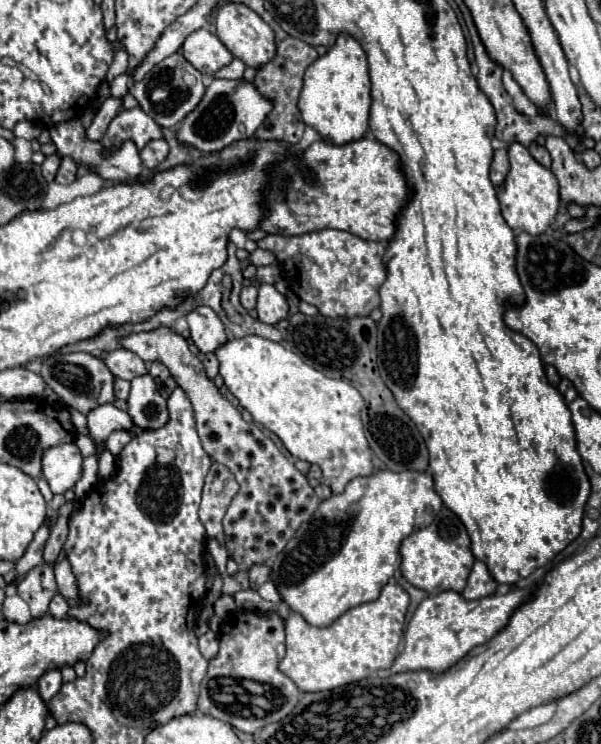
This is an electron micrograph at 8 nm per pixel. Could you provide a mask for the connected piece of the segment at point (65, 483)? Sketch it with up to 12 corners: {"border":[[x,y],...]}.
{"border":[[75,443],[49,447],[41,469],[53,493],[65,493],[81,477]]}

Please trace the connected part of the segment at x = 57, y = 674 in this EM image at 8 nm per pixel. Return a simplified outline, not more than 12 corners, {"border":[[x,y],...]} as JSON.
{"border":[[47,671],[37,683],[47,703],[59,691],[61,671]]}

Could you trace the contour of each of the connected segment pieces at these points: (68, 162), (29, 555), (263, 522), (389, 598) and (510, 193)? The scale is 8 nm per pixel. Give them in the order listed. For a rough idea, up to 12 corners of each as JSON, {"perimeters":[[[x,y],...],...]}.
{"perimeters":[[[63,157],[55,181],[69,185],[77,179],[77,163]],[[41,525],[25,555],[15,563],[15,583],[43,561],[49,525]],[[171,327],[119,337],[171,371],[203,449],[241,485],[229,555],[273,561],[317,509],[313,487],[207,379]],[[407,591],[329,627],[287,617],[279,671],[307,693],[391,667]],[[521,143],[499,191],[511,229],[541,235],[559,211],[557,179]]]}

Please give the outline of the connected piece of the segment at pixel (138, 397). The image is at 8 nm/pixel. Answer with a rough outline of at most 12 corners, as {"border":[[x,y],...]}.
{"border":[[147,373],[131,381],[129,415],[143,429],[167,423],[165,399]]}

